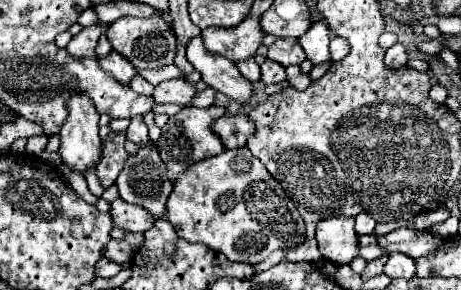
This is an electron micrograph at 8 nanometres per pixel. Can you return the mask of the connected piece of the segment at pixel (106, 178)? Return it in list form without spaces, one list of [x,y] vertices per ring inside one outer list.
[[[112,132],[102,140],[102,144],[104,144],[102,146],[102,158],[100,158],[96,174],[98,174],[100,184],[104,188],[114,184],[114,178],[118,178],[122,164],[126,162],[128,152],[124,150],[124,140],[126,140],[124,132]]]

